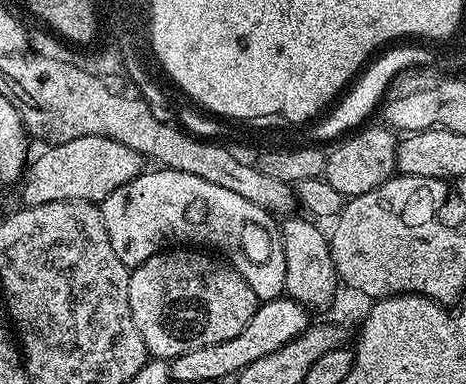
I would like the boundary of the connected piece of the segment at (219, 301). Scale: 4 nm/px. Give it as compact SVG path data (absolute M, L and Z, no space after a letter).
M171 247L131 269L129 307L148 354L155 359L174 359L177 355L185 355L185 351L197 351L197 347L225 343L225 339L241 335L249 319L253 319L257 298L253 287L249 287L247 280L226 260L191 247Z

